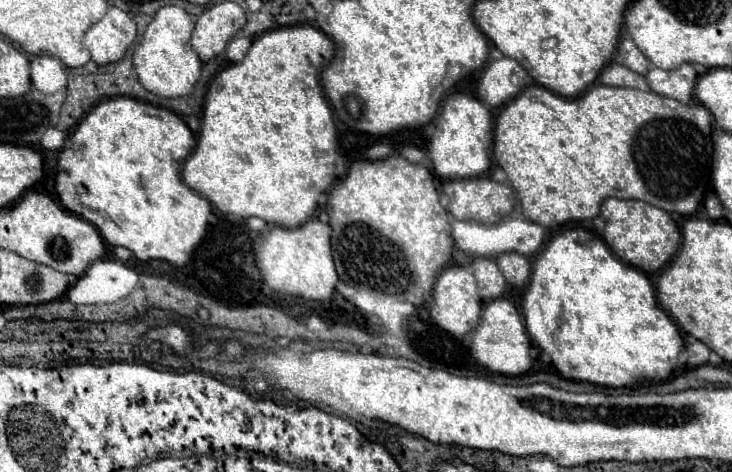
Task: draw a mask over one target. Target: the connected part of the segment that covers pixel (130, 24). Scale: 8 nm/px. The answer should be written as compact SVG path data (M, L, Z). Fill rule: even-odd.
M112 6L84 36L84 46L96 64L120 62L136 38L136 22L120 8Z

